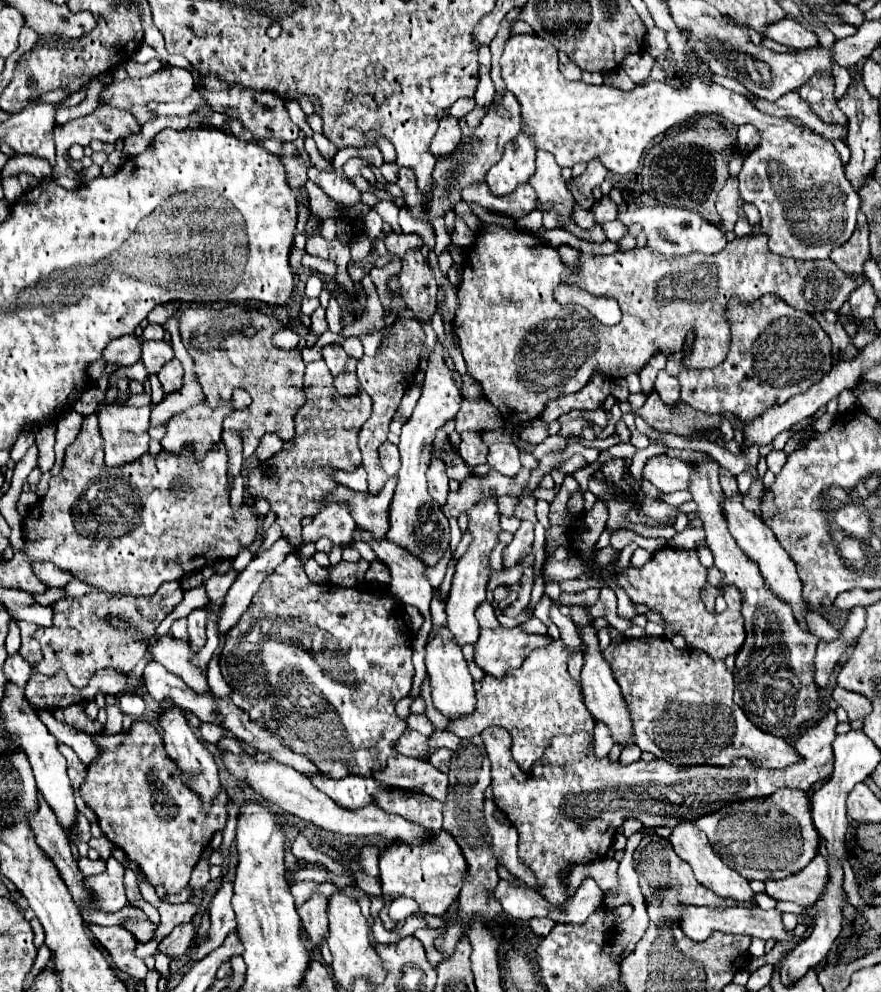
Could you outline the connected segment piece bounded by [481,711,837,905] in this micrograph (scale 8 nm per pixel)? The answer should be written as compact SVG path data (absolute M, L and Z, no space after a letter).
M829 711L817 723L807 723L793 741L801 761L787 769L763 769L743 757L733 759L729 767L677 767L663 759L621 765L609 757L597 759L591 733L573 733L553 737L547 753L533 765L533 771L523 773L511 757L511 735L505 729L485 729L481 739L491 759L495 805L515 825L519 835L518 855L535 873L541 885L539 895L551 905L563 905L567 899L567 881L561 883L559 873L565 865L573 869L575 865L603 859L611 847L613 831L629 815L637 817L645 829L673 827L679 821L695 821L703 813L715 811L731 801L769 797L783 787L807 793L813 783L833 771L831 741L835 739L835 725L835 711Z

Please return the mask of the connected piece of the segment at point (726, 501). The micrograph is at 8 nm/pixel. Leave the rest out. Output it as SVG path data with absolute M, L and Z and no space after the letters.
M735 493L731 497L723 495L721 497L721 507L723 507L723 515L727 519L727 525L729 525L729 531L733 535L733 539L737 541L737 545L753 559L759 563L759 569L765 577L765 583L769 589L775 591L775 595L779 595L783 601L787 601L793 609L795 609L795 617L799 617L799 625L803 625L803 629L807 629L807 623L805 623L805 601L801 597L801 581L797 577L797 569L795 569L795 563L791 561L791 557L787 555L787 551L781 547L781 543L777 541L775 533L755 515L751 513L749 509L745 509L743 505L743 495L741 493Z

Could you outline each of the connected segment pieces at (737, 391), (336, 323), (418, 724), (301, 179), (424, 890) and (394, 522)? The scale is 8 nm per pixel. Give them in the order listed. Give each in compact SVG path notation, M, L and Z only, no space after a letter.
M763 295L751 303L741 303L733 297L727 309L731 347L725 361L713 369L693 369L677 375L681 399L695 411L711 415L727 411L741 421L751 421L757 413L773 405L783 405L797 393L805 393L831 371L831 339L809 313L791 309L775 295Z
M331 297L329 307L327 307L327 323L329 323L331 333L341 333L341 329L343 329L343 325L341 325L341 307L335 301L335 297Z
M411 713L411 715L409 715L409 719L407 719L407 727L409 727L409 729L419 731L419 733L421 733L421 735L425 735L425 737L431 737L431 735L433 735L433 731L435 731L433 723L429 721L429 717L427 717L425 713L421 713L421 715Z
M283 143L279 155L283 159L287 181L289 181L289 187L291 187L295 201L303 201L303 205L309 207L309 195L305 191L305 183L309 179L307 171L309 171L309 167L313 167L313 163L309 161L307 151L295 149L293 143Z
M437 831L435 837L427 837L421 845L409 845L403 841L395 841L387 845L379 855L379 867L381 867L381 889L383 889L383 901L385 907L381 909L379 917L387 931L393 931L397 927L395 921L389 917L389 905L391 897L409 895L417 901L421 913L443 917L447 909L457 901L461 891L461 877L465 873L465 861L459 853L459 845L447 831Z
M439 342L433 349L433 355L429 357L423 386L419 403L411 419L403 425L401 441L397 445L401 453L401 469L397 473L395 497L389 507L391 529L387 537L391 537L391 541L395 541L397 545L403 545L405 549L411 549L411 553L415 553L415 557L419 557L427 567L433 567L437 565L441 555L449 549L449 523L447 517L441 513L439 503L427 491L425 471L431 461L431 445L435 441L435 431L441 429L445 421L453 419L461 405L459 387L446 366L443 347Z

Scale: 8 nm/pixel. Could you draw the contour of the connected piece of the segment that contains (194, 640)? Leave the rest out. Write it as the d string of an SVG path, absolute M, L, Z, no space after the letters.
M203 607L203 609L197 609L193 611L187 621L189 621L189 643L191 643L191 651L197 653L207 637L205 637L205 623L207 623L207 613L209 613L209 607Z

